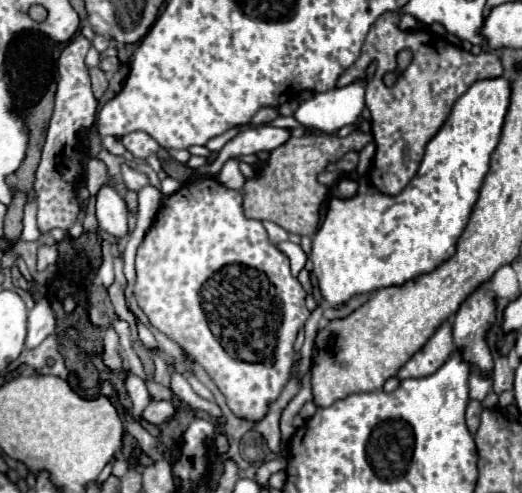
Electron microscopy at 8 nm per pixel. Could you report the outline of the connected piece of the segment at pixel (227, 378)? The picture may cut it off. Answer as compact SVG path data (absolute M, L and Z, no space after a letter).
M201 178L201 180L187 182L185 186L181 186L179 192L165 198L163 208L157 212L155 222L151 224L141 246L137 248L135 270L137 270L135 298L137 298L139 308L147 314L151 326L165 332L171 340L175 340L179 346L183 346L197 360L197 364L201 364L207 370L207 374L215 380L219 390L225 394L227 406L231 408L231 412L237 412L235 416L251 420L251 422L263 420L267 410L269 410L269 404L279 398L283 386L289 380L289 374L291 374L291 368L293 368L293 362L295 362L295 356L297 356L295 350L293 350L293 342L295 342L299 330L303 328L303 324L307 322L309 310L305 306L305 290L299 284L299 280L291 274L287 256L283 252L279 252L275 244L269 242L269 238L265 236L265 228L259 220L249 220L243 214L243 194L219 184L215 178Z

